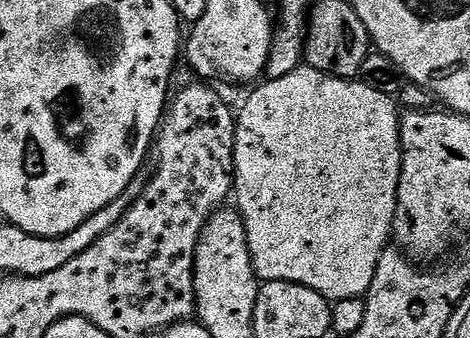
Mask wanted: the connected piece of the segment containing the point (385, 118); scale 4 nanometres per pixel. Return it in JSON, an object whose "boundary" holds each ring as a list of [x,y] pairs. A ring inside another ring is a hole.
{"boundary":[[[298,68],[287,72],[287,76],[279,76],[278,78],[262,81],[260,85],[253,89],[257,88],[258,90],[250,92],[249,99],[245,102],[245,107],[239,110],[239,113],[236,115],[237,131],[235,132],[235,152],[233,153],[232,188],[232,193],[235,195],[235,198],[237,194],[235,209],[241,215],[242,222],[246,228],[247,248],[250,250],[251,264],[254,266],[254,272],[262,283],[290,282],[291,284],[303,284],[307,288],[319,292],[319,296],[323,296],[330,304],[342,302],[343,300],[351,300],[352,298],[364,298],[371,288],[371,280],[375,280],[375,268],[379,264],[379,256],[383,256],[383,252],[390,245],[393,232],[393,217],[395,216],[395,208],[397,207],[399,176],[401,175],[401,120],[399,117],[398,103],[390,95],[384,94],[383,92],[375,92],[375,88],[367,88],[367,84],[363,84],[360,80],[335,78],[324,74],[321,70],[311,70],[308,68]]]}

